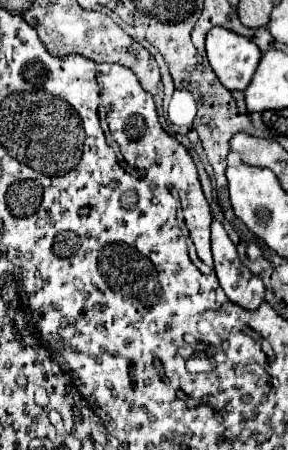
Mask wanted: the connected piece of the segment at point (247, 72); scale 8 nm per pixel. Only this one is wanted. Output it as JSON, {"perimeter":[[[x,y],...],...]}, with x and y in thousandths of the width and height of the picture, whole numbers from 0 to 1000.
{"perimeter":[[[740,60],[712,91],[719,127],[760,180],[795,202],[851,202],[899,144],[899,104],[781,60]]]}

